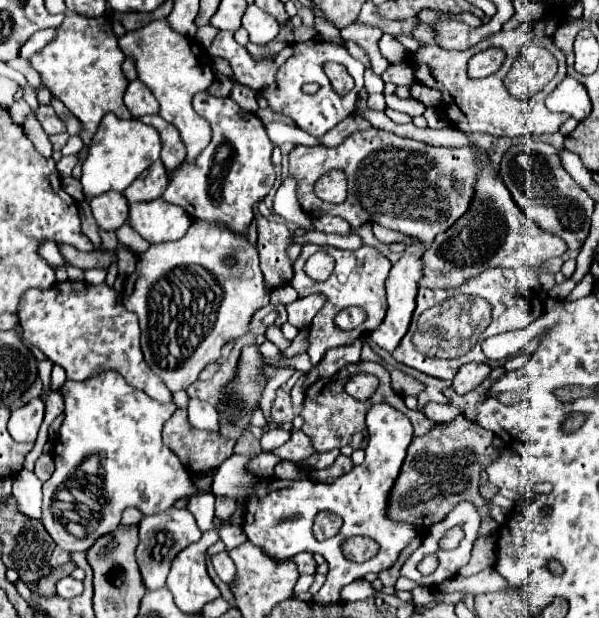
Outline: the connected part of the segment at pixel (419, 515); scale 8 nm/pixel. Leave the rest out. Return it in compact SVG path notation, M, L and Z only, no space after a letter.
M463 415L455 417L451 423L435 427L423 437L415 437L407 449L407 457L401 467L401 491L393 491L393 511L389 515L397 521L409 521L417 527L421 533L415 541L409 543L409 547L401 553L399 561L379 573L379 579L385 587L393 587L399 579L401 565L409 559L409 553L413 553L427 533L427 529L441 521L457 501L471 501L477 505L481 513L481 535L495 535L499 529L499 523L489 515L489 503L479 493L479 473L485 469L499 451L493 447L493 431L485 431L479 425L467 421Z

